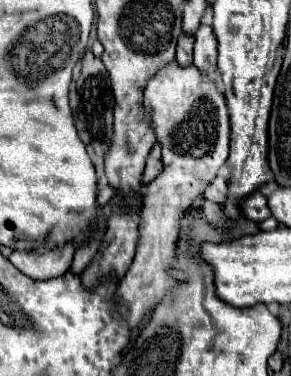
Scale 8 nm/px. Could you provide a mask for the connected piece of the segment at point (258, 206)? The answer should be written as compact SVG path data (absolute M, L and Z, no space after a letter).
M254 192L250 194L244 204L242 204L242 212L248 220L254 220L254 222L264 222L266 218L270 218L270 208L266 204L266 196L262 192Z

